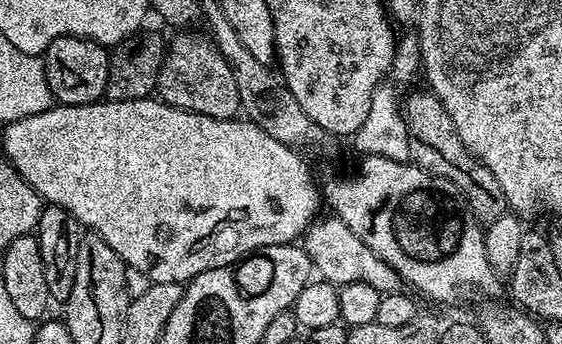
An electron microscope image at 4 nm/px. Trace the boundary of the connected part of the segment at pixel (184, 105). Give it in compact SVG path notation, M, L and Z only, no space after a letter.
M178 31L175 32L178 34L174 38L169 38L166 58L158 72L157 96L172 107L208 115L212 119L228 121L237 118L242 104L240 103L240 91L236 87L236 78L232 75L232 67L228 67L224 55L220 55L220 51L209 36L201 37L198 33L190 32L194 31Z

